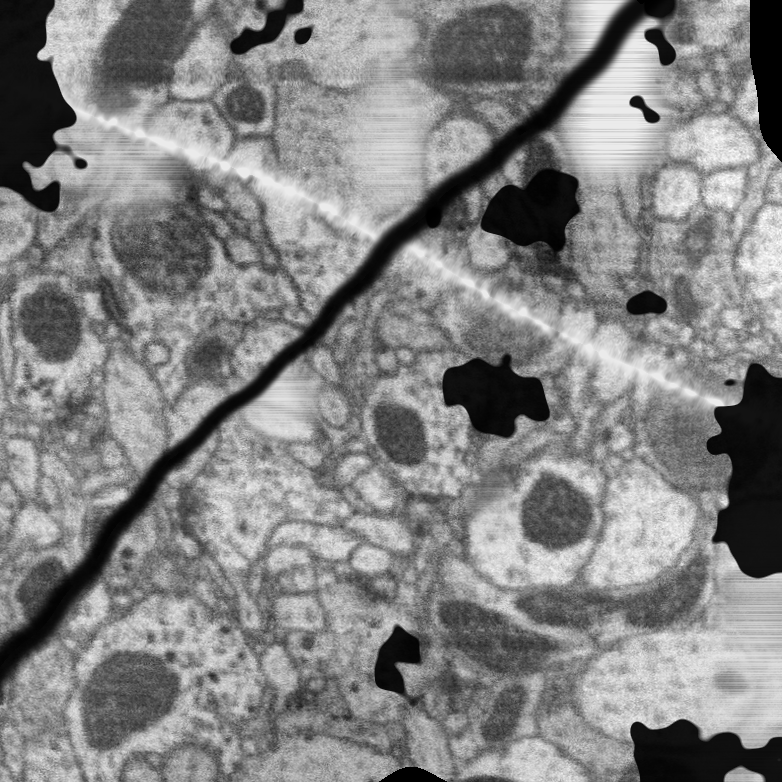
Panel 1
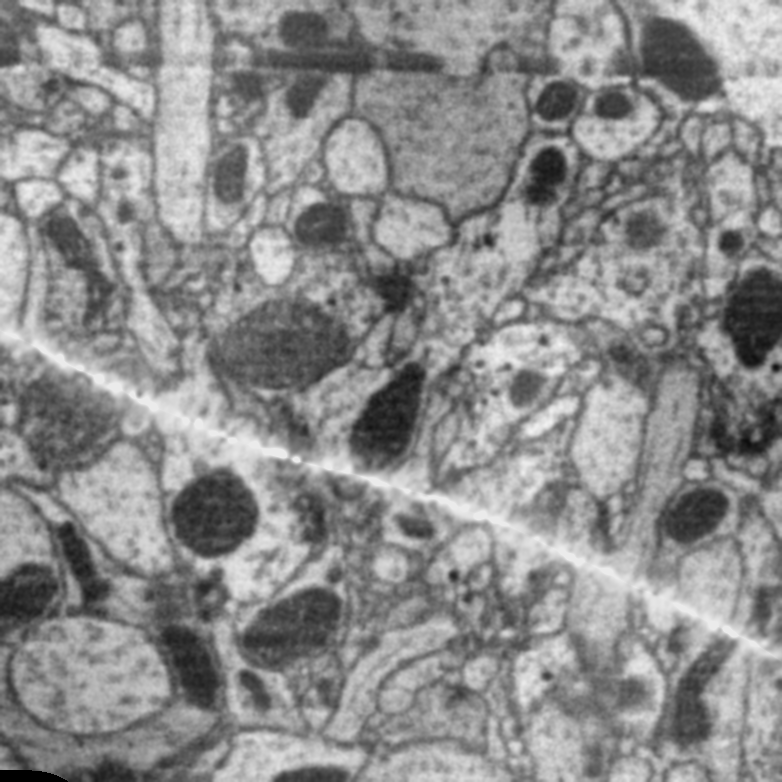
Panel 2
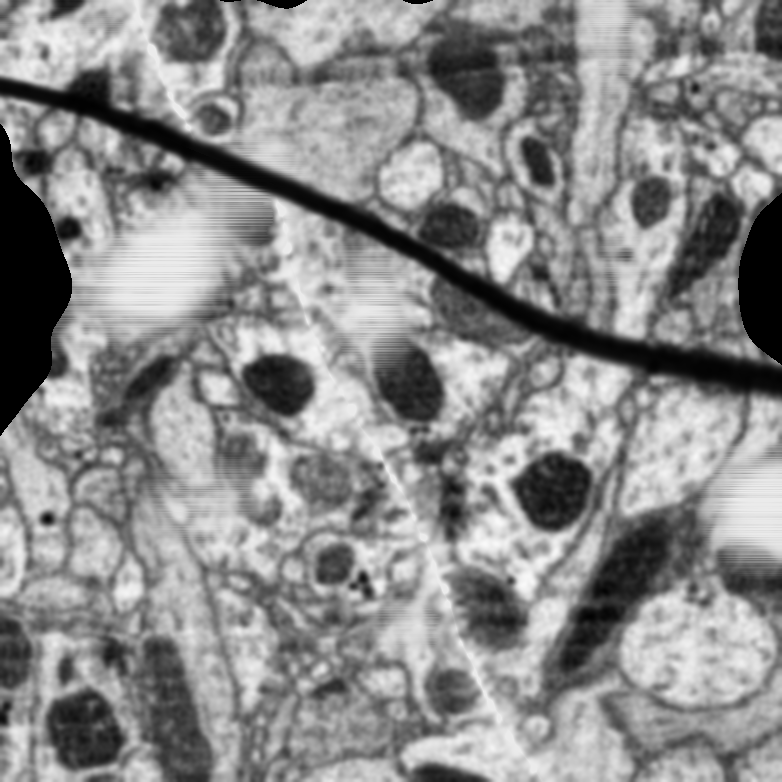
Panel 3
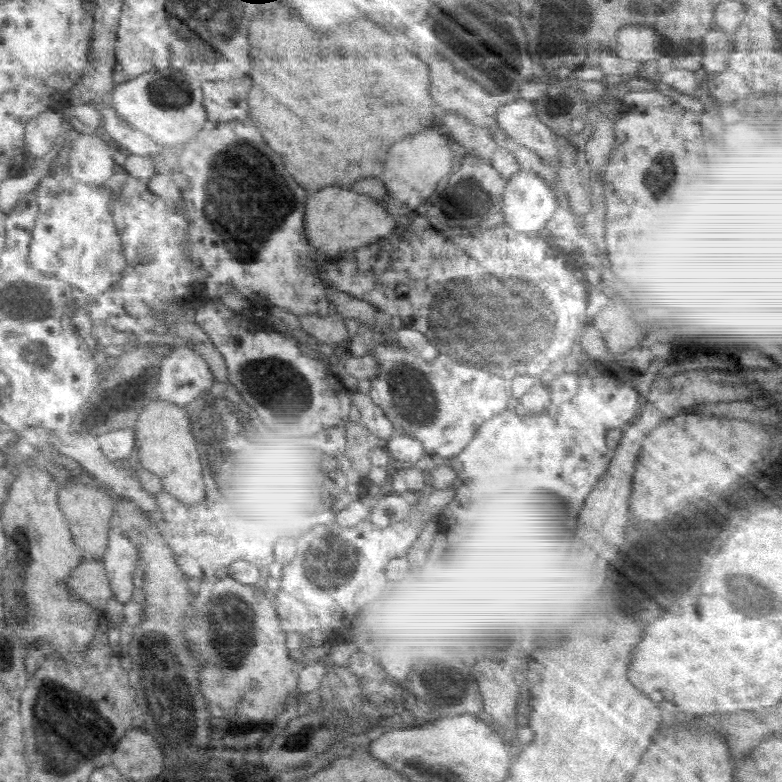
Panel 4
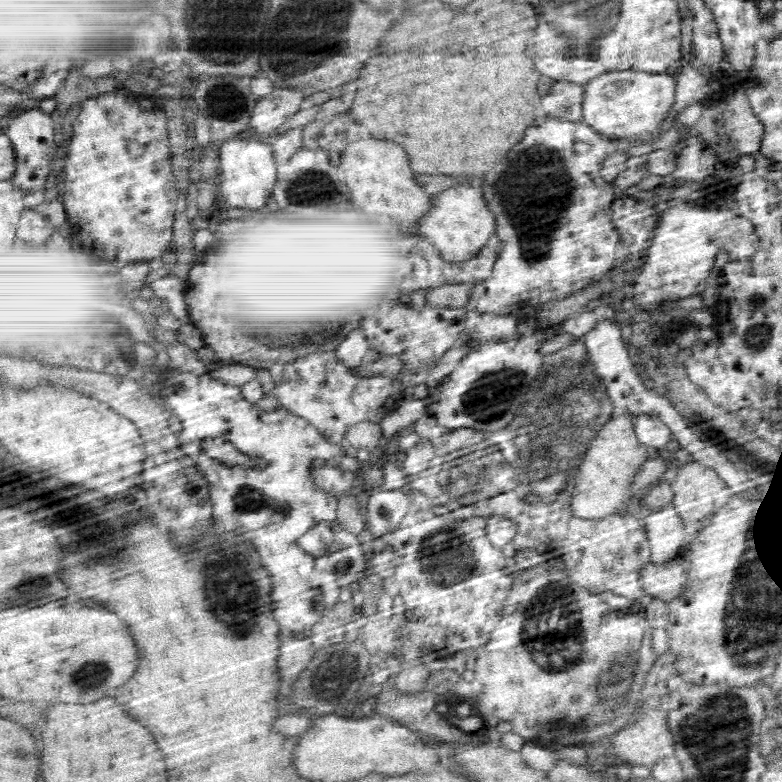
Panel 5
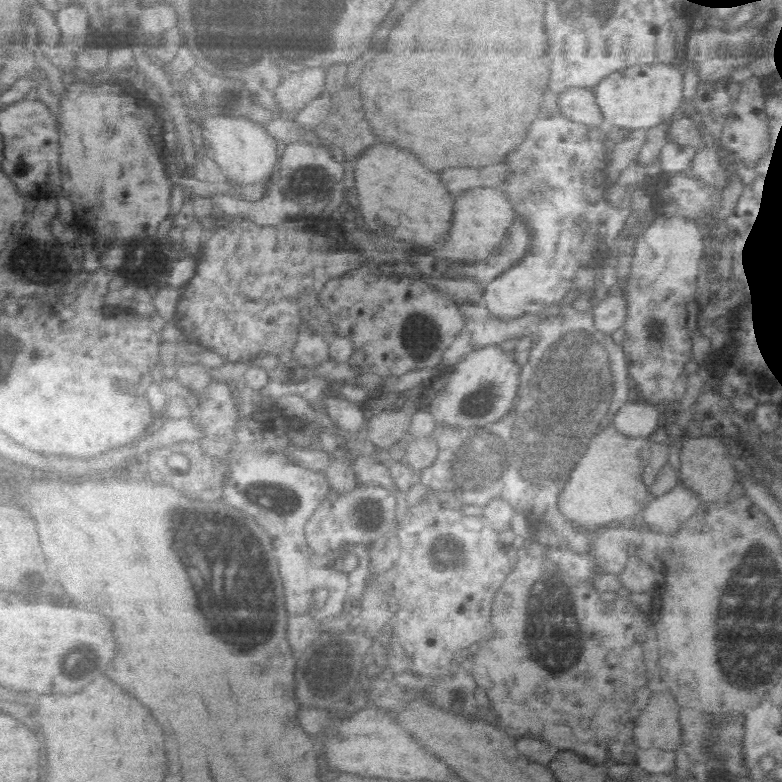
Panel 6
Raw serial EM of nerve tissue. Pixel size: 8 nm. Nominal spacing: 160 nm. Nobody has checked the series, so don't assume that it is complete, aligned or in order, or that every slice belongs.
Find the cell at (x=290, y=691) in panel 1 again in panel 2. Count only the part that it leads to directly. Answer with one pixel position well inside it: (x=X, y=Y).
(x=474, y=672)

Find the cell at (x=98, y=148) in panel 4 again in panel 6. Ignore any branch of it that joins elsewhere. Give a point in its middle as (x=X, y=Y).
(x=706, y=166)

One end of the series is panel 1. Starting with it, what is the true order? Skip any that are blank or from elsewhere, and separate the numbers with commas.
1, 2, 3, 4, 5, 6

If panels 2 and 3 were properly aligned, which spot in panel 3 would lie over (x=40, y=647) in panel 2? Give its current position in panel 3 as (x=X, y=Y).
(x=732, y=628)

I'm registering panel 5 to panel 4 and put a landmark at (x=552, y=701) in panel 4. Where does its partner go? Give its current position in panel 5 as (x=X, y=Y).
(x=229, y=701)

